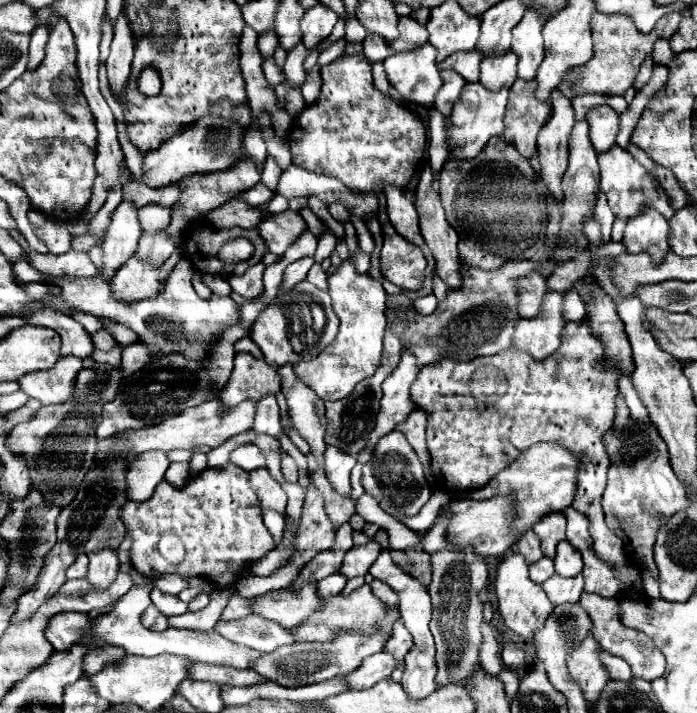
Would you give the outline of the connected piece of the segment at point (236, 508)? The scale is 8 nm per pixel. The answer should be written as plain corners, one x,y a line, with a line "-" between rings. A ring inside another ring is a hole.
227,462
225,468
207,468
201,474
193,476
185,482
185,486
177,488
169,482
161,482
149,500
145,502
127,502
121,508
123,524
127,530
127,536
131,538
131,564
137,570
137,566
145,566
147,578
157,578
157,574
181,574
181,576
207,576
211,578
219,588
225,588
225,584
233,584
235,578
247,568
249,560
261,558
271,548
275,548
275,542
263,524
263,512
259,506
259,500
255,492
249,486
249,474
241,470
239,466
-
165,532
173,532
179,536
185,544
185,560
181,564
165,562
165,558
159,554
159,538

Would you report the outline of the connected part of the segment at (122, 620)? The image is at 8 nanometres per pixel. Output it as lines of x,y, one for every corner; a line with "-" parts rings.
145,584
145,586
133,586
127,594
123,594
117,602
113,612
103,614
99,618
93,620
91,638
99,638
111,644
119,644
125,646
129,654
139,654
139,656
155,656
155,654
181,654
181,656
189,656
197,662
207,662
207,664
219,664
219,666
231,666
240,670
248,669
259,656
261,652
247,648
247,646
239,646
239,644
231,644
229,640
225,640
223,636
219,636
213,630
165,630
165,632
155,632
149,630
141,624
139,615
142,615
143,609
152,604
150,594
153,590
153,584

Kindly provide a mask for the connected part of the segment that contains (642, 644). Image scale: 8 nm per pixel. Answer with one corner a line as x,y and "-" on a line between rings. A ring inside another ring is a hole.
583,592
579,604
585,608
587,616
593,622
591,634
599,642
599,646
612,655
625,660
631,666
633,676
645,678
649,682
655,680
655,678
659,678
659,676
663,676
663,672
665,672
665,660
663,660
659,648
655,648
655,644
643,632
631,630
625,624
621,624
619,600
617,598
603,598
603,596
597,596
597,594
591,594
591,592

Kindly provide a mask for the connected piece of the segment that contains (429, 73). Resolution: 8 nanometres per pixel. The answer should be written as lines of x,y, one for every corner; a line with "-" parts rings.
427,42
419,52
393,54
385,60
389,82
407,102
431,106
437,90
441,88
441,76
435,62
435,48

